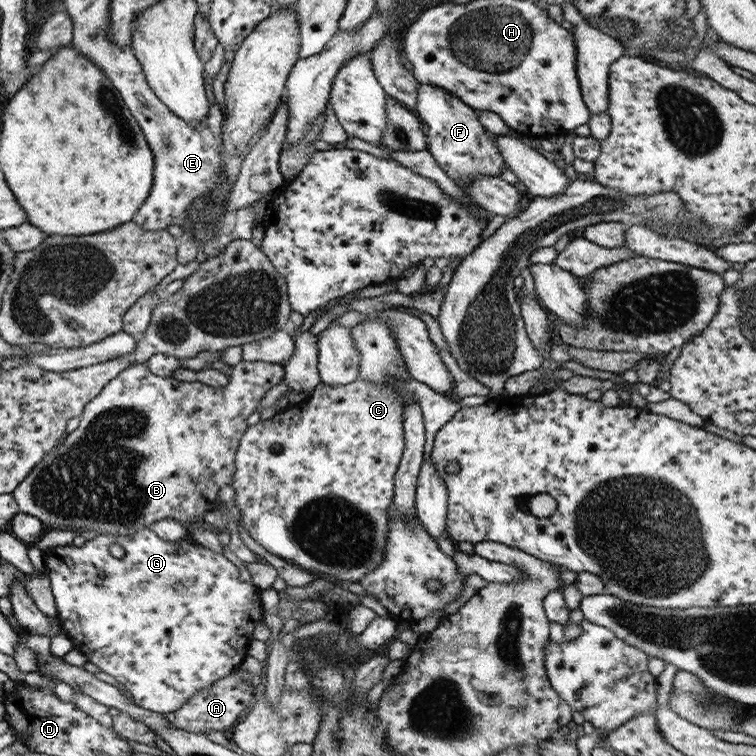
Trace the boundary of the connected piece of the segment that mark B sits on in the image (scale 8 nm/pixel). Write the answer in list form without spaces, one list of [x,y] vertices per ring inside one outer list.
[[[241,359],[232,366],[232,373],[228,376],[228,383],[223,388],[211,387],[199,381],[179,382],[172,376],[160,377],[151,374],[144,362],[134,362],[125,370],[122,370],[117,376],[113,377],[101,389],[101,392],[92,398],[80,414],[79,425],[75,430],[65,434],[60,444],[49,449],[41,460],[33,466],[31,472],[20,484],[17,484],[11,497],[15,500],[18,513],[27,514],[37,518],[46,528],[67,529],[78,533],[79,531],[97,531],[99,535],[131,535],[139,529],[148,528],[153,522],[163,519],[175,519],[185,527],[186,532],[189,523],[197,523],[199,526],[205,526],[202,520],[207,511],[213,511],[219,501],[217,497],[218,490],[223,485],[229,485],[233,478],[235,470],[235,453],[238,447],[239,439],[247,427],[245,419],[251,412],[257,408],[261,398],[269,388],[279,384],[284,375],[284,368],[280,364],[266,363],[265,361],[244,361]]]

